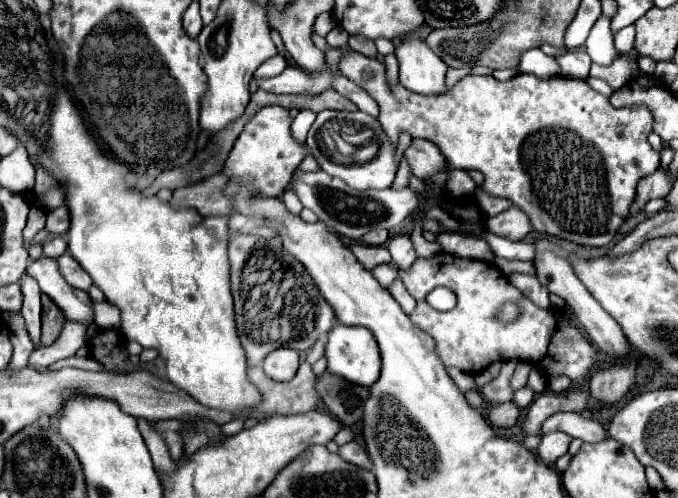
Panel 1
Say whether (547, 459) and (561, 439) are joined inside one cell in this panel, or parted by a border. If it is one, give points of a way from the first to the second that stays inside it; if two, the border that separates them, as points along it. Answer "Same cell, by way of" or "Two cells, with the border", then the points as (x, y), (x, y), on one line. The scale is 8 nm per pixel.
Same cell, by way of (555, 450)

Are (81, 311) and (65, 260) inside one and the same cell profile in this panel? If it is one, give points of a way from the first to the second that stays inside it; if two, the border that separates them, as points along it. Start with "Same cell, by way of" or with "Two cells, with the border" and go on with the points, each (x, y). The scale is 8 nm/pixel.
Two cells, with the border (56, 259), (60, 275), (64, 277), (64, 279), (68, 282), (68, 285), (71, 285), (76, 289), (81, 289), (82, 291), (88, 292)

